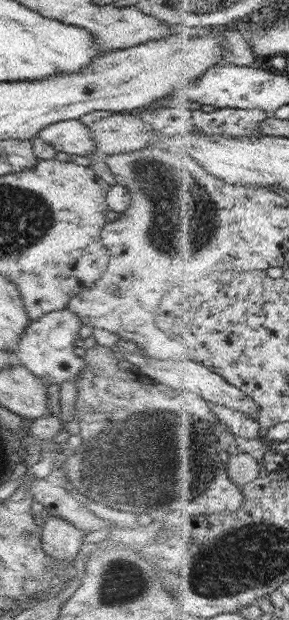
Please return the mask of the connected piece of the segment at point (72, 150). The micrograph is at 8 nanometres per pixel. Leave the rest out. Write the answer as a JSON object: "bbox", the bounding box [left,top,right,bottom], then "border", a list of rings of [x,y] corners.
{"bbox":[38,119,96,157],"border":[[[79,119],[50,124],[40,130],[38,136],[61,153],[89,157],[96,152],[89,125],[81,123]]]}

